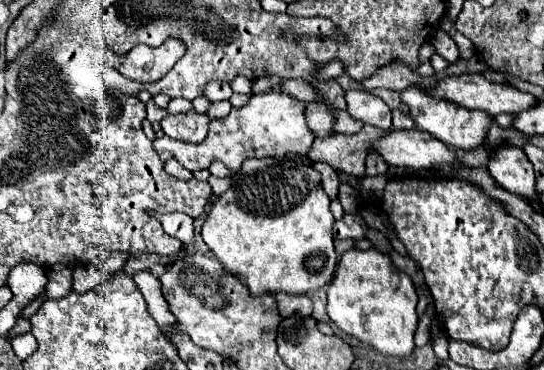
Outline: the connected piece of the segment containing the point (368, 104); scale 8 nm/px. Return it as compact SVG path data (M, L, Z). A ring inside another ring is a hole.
M359 89L345 91L345 101L351 117L379 129L391 127L391 109L381 97L373 95L371 91L359 91Z

